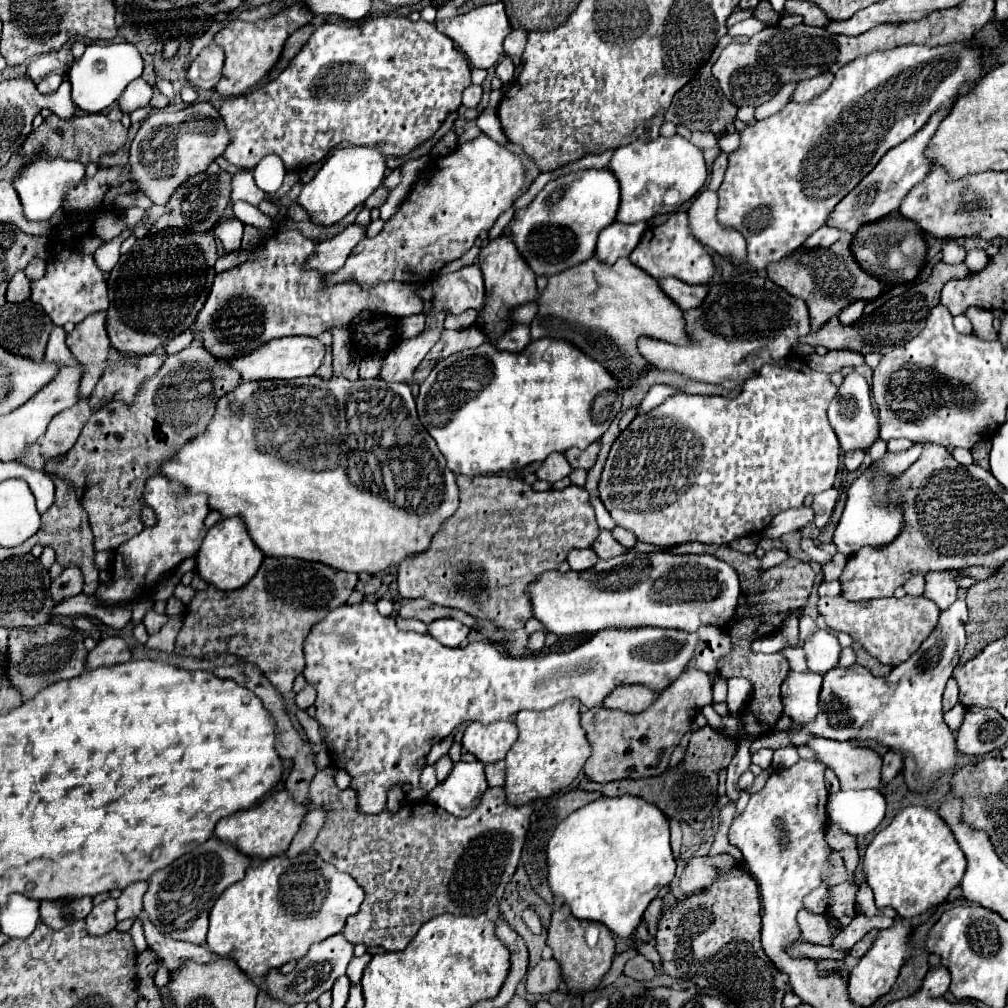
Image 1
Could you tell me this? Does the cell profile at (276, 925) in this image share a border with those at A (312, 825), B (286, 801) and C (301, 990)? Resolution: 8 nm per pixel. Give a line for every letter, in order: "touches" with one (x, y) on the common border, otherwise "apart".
A: touches (297, 854)
B: touches (269, 857)
C: touches (317, 942)

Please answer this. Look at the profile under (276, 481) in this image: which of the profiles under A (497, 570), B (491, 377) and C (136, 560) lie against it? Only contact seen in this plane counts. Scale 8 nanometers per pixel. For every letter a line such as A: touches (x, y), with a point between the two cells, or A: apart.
A: touches (441, 526)
B: touches (433, 439)
C: touches (186, 488)

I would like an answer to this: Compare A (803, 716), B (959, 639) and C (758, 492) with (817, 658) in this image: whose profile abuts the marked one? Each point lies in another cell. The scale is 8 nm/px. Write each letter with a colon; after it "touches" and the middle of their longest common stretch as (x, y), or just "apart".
A: touches (815, 672)
B: touches (830, 669)
C: apart

